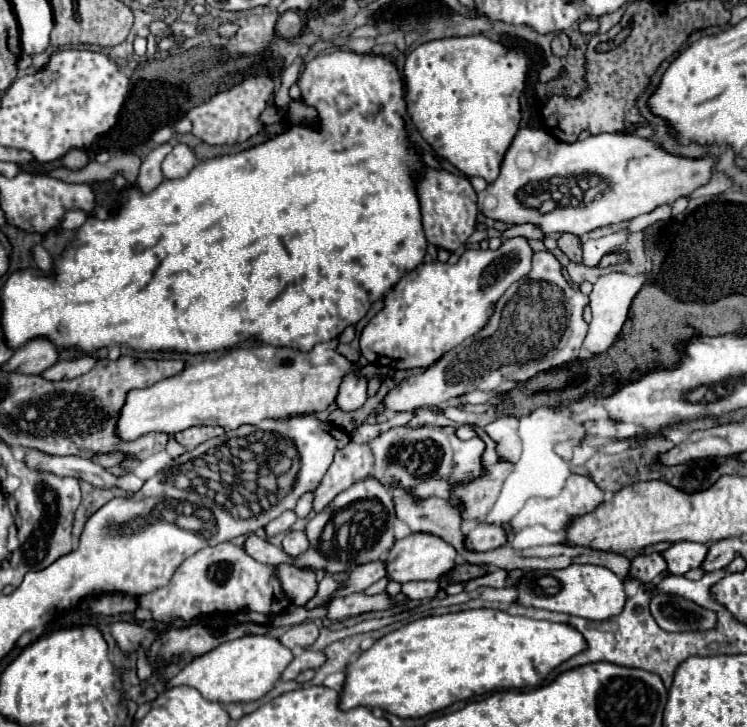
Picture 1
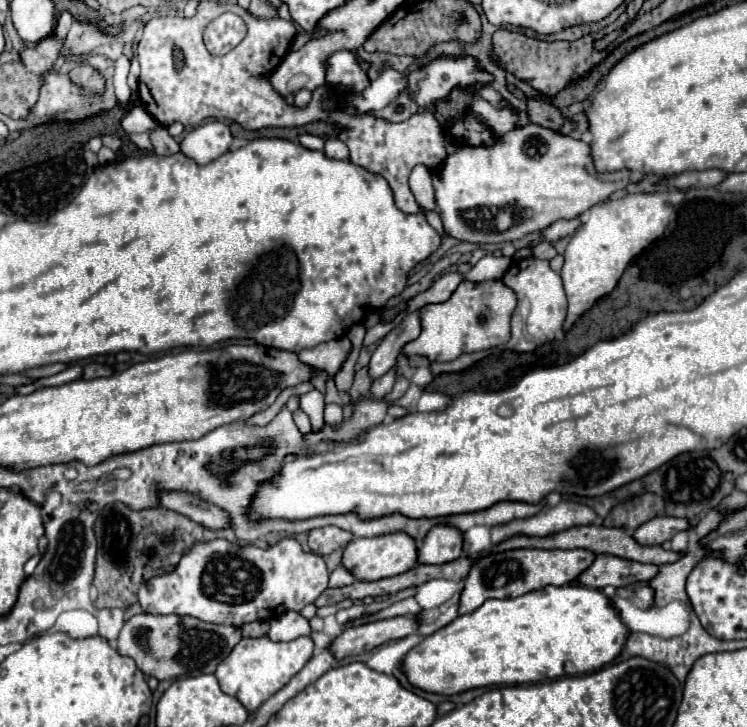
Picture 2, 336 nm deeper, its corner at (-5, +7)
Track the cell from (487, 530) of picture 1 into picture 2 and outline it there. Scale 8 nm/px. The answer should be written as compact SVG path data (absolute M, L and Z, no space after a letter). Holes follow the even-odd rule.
M436 525L428 531L422 547L418 549L420 563L448 563L458 559L462 551L464 537L456 527L450 525Z

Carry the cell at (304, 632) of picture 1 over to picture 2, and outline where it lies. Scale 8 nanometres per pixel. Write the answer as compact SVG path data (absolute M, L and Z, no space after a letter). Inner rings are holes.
M288 611L288 613L282 613L280 617L270 621L268 637L272 641L292 641L296 637L310 635L310 633L312 633L312 629L308 625L308 619L304 619L296 611Z

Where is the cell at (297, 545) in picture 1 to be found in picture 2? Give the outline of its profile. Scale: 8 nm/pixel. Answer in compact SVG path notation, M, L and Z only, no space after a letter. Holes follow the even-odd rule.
M334 525L328 527L320 527L320 529L312 529L308 535L308 547L312 553L316 555L330 555L332 551L344 547L348 541L352 541L352 533L342 531Z

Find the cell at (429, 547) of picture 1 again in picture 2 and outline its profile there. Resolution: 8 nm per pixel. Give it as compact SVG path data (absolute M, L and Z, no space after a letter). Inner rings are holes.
M388 533L384 537L370 539L352 539L344 547L342 565L362 581L378 581L380 577L394 577L396 573L406 573L412 565L418 565L418 547L412 537L404 537L404 533Z

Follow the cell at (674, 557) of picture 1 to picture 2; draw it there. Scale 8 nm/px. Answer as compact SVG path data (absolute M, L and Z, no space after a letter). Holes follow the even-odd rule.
M654 517L640 525L634 531L634 539L640 545L662 545L664 541L670 541L678 531L688 531L690 523L688 519L678 517Z

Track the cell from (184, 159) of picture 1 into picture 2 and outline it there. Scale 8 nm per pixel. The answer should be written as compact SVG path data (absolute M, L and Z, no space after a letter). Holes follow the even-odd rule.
M208 121L184 135L180 141L180 151L198 165L208 165L226 153L230 149L230 143L232 135L228 125L222 121Z

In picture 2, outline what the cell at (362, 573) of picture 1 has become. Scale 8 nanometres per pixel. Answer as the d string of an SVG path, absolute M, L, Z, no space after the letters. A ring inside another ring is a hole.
M338 565L332 573L330 573L330 587L344 587L344 585L352 585L356 581L354 573L348 573L348 569L344 569L344 565Z

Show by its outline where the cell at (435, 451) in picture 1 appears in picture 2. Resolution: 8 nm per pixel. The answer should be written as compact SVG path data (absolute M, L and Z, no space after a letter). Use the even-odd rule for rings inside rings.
M334 403L326 405L324 421L328 421L328 425L340 425L340 421L342 421L342 407L334 405Z

